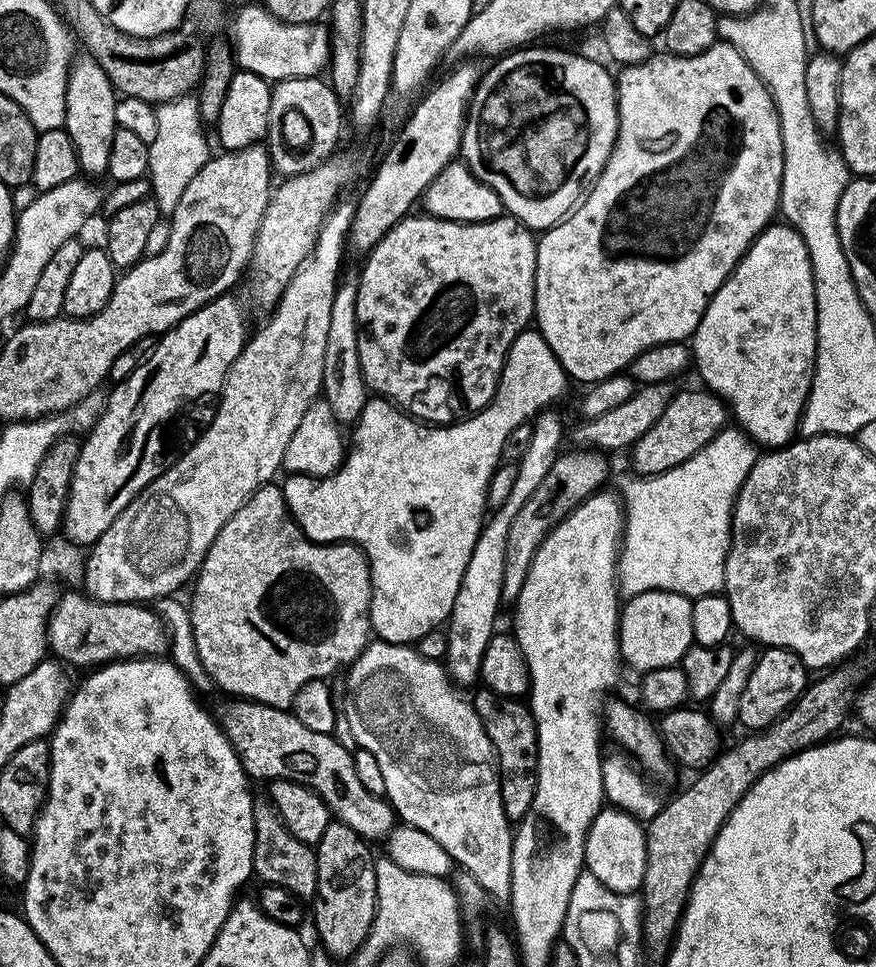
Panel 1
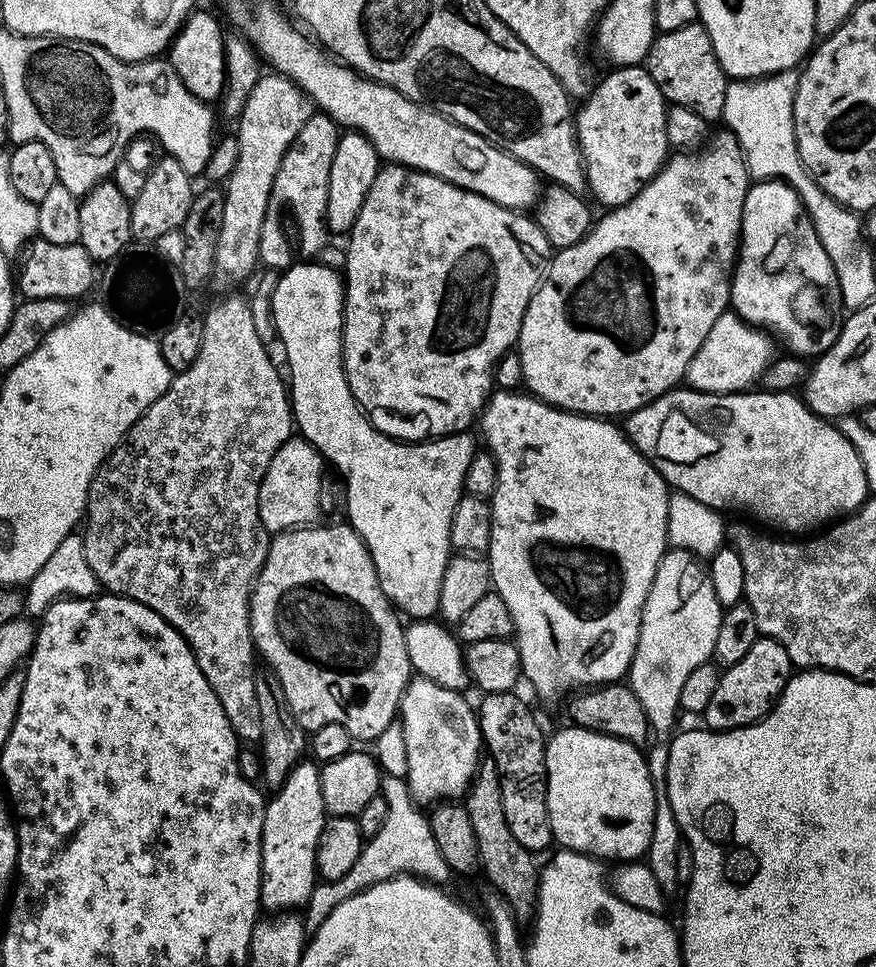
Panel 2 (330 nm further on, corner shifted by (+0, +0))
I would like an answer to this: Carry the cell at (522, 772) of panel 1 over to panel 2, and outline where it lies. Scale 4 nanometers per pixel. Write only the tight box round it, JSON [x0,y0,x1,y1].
[478,691,553,853]

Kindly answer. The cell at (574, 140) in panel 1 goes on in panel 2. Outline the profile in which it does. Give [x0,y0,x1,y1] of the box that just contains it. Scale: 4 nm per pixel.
[574,66,670,210]

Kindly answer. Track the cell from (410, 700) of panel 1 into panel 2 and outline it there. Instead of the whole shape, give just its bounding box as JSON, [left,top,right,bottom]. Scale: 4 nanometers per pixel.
[398,676,482,806]

